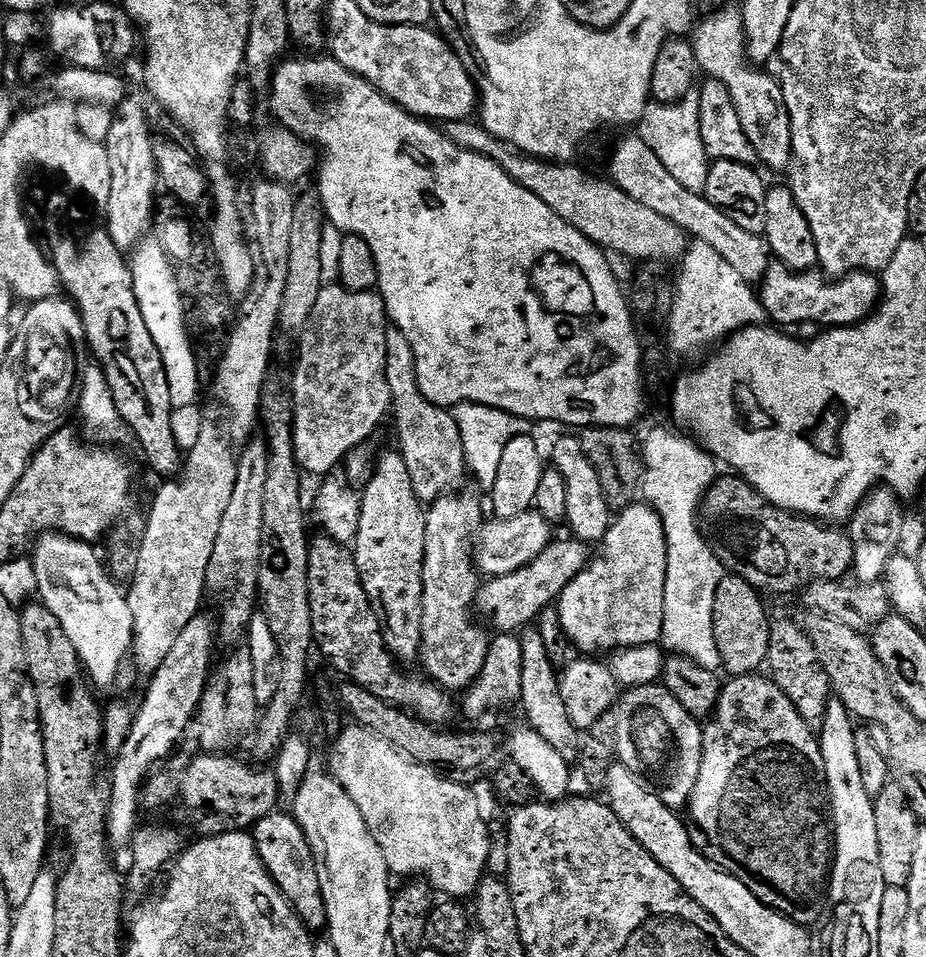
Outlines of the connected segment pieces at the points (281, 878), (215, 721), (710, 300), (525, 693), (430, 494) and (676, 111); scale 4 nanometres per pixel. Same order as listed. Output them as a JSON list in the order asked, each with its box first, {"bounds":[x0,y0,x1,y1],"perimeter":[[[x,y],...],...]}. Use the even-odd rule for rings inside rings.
[{"bounds":[251,810,327,930],"perimeter":[[[277,810],[259,820],[251,829],[252,841],[256,843],[260,860],[266,866],[270,878],[278,885],[280,893],[288,899],[300,921],[309,930],[327,929],[326,902],[322,898],[322,886],[318,882],[318,870],[314,854],[310,850],[310,842],[306,842],[306,834],[302,834],[302,826],[298,826],[295,815],[285,812]]]},{"bounds":[198,646,262,754],"perimeter":[[[240,646],[224,661],[215,665],[209,675],[208,685],[204,691],[198,709],[198,728],[200,724],[200,744],[205,753],[224,754],[243,732],[251,733],[256,727],[257,719],[262,711],[262,704],[255,696],[254,662],[247,647]]]},{"bounds":[666,241,767,354],"perimeter":[[[693,241],[684,253],[680,266],[678,278],[674,280],[668,338],[666,336],[671,353],[688,354],[710,344],[719,345],[743,328],[767,323],[755,289],[743,281],[708,244]]]},{"bounds":[519,630,582,761],"perimeter":[[[528,630],[520,636],[522,646],[522,690],[520,691],[519,707],[524,707],[524,716],[527,727],[533,728],[562,758],[566,761],[575,761],[574,758],[581,751],[582,736],[570,722],[570,714],[566,714],[566,706],[562,702],[562,690],[560,689],[560,677],[558,669],[550,662],[546,654],[545,643],[537,630]]]},{"bounds":[386,327,466,506],"perimeter":[[[389,327],[386,334],[386,386],[390,388],[392,399],[391,415],[396,415],[396,436],[400,439],[398,451],[400,457],[406,462],[406,470],[410,474],[410,482],[414,482],[414,494],[418,494],[421,504],[431,506],[443,496],[453,495],[456,488],[466,478],[466,463],[463,452],[462,436],[455,424],[453,413],[446,408],[440,408],[432,404],[422,394],[418,386],[418,374],[416,373],[416,355],[410,346],[410,342],[397,328]]]},{"bounds":[638,94,710,193],"perimeter":[[[696,94],[683,96],[676,104],[649,103],[638,125],[638,135],[658,156],[658,159],[686,188],[696,193],[703,193],[710,161],[702,146],[700,134],[700,97]]]}]

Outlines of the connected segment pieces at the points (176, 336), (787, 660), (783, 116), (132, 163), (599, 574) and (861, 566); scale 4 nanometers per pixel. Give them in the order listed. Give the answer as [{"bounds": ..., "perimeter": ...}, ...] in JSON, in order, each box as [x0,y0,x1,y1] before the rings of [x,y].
[{"bounds":[131,252,200,409],"perimeter":[[[150,252],[144,258],[145,264],[131,265],[138,310],[142,310],[142,318],[146,318],[146,326],[150,329],[150,338],[154,338],[154,346],[158,346],[158,354],[162,354],[162,366],[166,372],[166,382],[170,386],[173,409],[188,408],[200,392],[200,372],[196,369],[196,356],[192,353],[192,344],[188,341],[187,330],[184,329],[186,301],[180,294],[175,267],[164,258],[156,261]]]},{"bounds":[766,619,833,726],"perimeter":[[[776,619],[771,621],[771,625],[770,646],[766,661],[770,679],[779,686],[782,694],[786,694],[786,698],[790,698],[790,702],[794,702],[798,714],[802,714],[806,723],[813,726],[819,725],[823,721],[826,706],[833,695],[832,684],[828,681],[826,670],[801,625],[799,628],[792,620]]]},{"bounds":[690,7,792,173],"perimeter":[[[736,7],[718,10],[693,27],[690,43],[697,69],[707,78],[722,83],[737,111],[743,133],[762,165],[783,173],[791,160],[792,131],[779,81],[750,65],[744,36],[744,15]]]},{"bounds":[104,98,160,254],"perimeter":[[[126,98],[117,105],[104,143],[110,167],[110,200],[104,206],[104,226],[115,246],[125,254],[141,240],[144,232],[147,233],[160,184],[153,156],[155,141],[150,134],[148,118],[143,108],[132,99]]]},{"bounds":[558,502,666,654],"perimeter":[[[633,502],[623,509],[613,519],[612,525],[608,527],[608,533],[598,545],[598,551],[595,553],[594,559],[588,565],[584,572],[578,574],[558,599],[558,609],[561,616],[561,626],[565,630],[569,641],[573,645],[576,644],[581,648],[581,653],[598,654],[594,652],[615,653],[617,650],[628,648],[646,647],[648,645],[659,645],[664,634],[664,587],[666,586],[666,536],[664,534],[664,523],[660,521],[658,513],[644,502]]]},{"bounds":[846,486,906,585],"perimeter":[[[881,486],[864,497],[848,521],[846,535],[852,544],[853,577],[859,585],[879,583],[892,556],[897,555],[904,534],[906,520],[899,496],[890,488]]]}]

